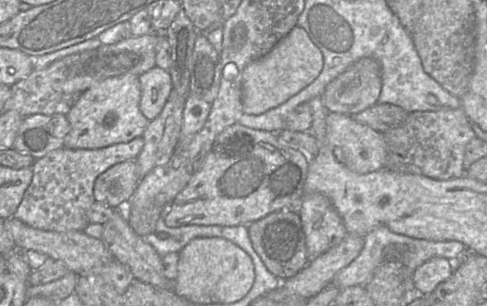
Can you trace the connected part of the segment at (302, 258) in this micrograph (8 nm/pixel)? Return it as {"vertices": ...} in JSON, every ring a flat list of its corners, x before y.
{"vertices":[[281,210,248,225,249,236,255,251,266,268,280,280,299,273,308,263,305,234,298,211]]}

